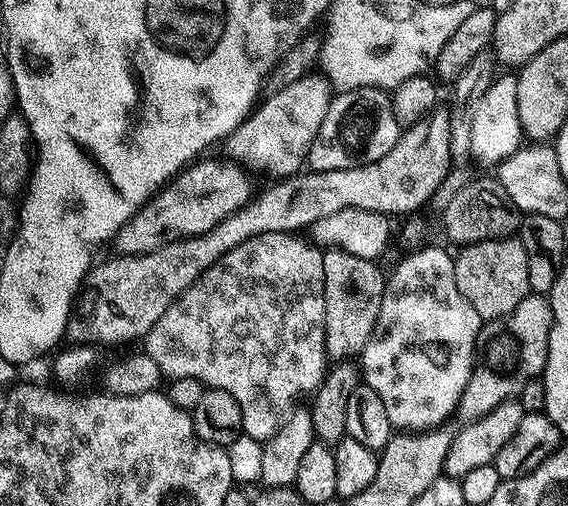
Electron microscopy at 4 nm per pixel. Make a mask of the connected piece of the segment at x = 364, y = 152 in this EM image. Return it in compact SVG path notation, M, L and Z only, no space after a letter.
M357 87L351 91L338 91L330 100L328 114L308 156L311 171L339 171L356 169L372 161L380 161L392 145L396 145L400 128L396 113L392 113L391 92L381 87Z

